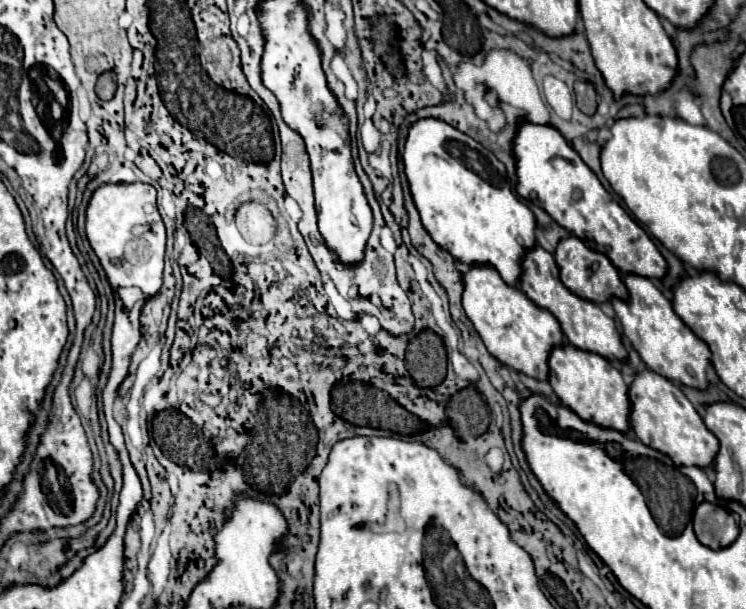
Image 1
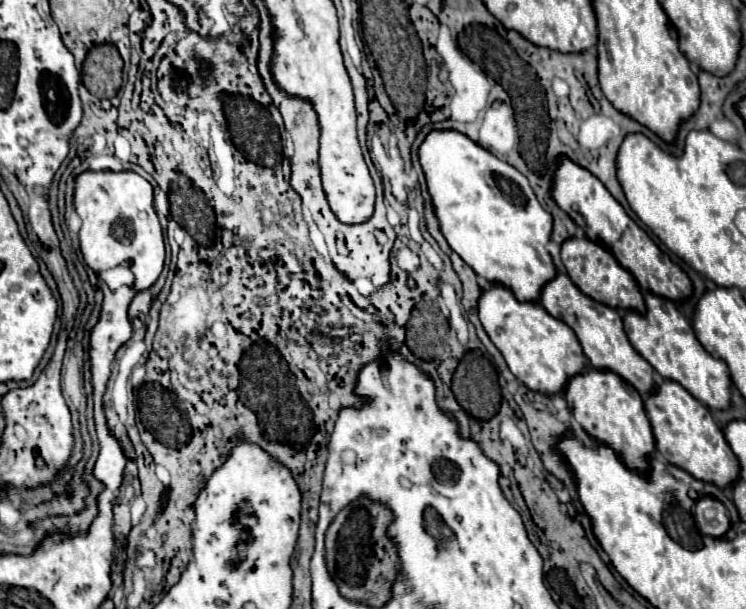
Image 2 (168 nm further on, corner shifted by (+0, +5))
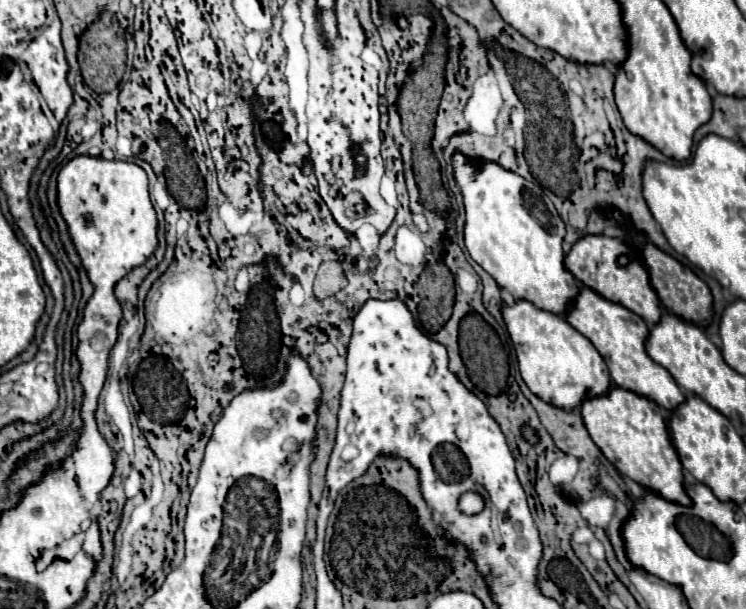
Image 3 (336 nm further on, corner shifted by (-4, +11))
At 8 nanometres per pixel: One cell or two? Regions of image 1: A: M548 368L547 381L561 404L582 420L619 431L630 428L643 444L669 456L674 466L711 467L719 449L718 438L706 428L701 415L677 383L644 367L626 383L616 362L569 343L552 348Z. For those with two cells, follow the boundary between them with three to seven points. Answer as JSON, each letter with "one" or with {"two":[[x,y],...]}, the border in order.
{"A":{"two":[[628,383],[628,425],[630,427]]}}

